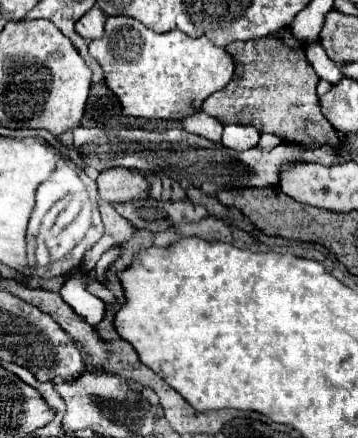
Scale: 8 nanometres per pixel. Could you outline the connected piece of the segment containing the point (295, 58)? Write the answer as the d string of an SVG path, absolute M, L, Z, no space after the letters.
M282 28L270 36L232 42L226 52L234 58L236 68L242 68L240 78L232 78L226 88L214 92L202 102L202 110L222 124L254 126L258 132L278 134L284 142L304 146L338 144L338 134L320 112L316 86L318 76L304 54L304 42L294 38L290 28Z

